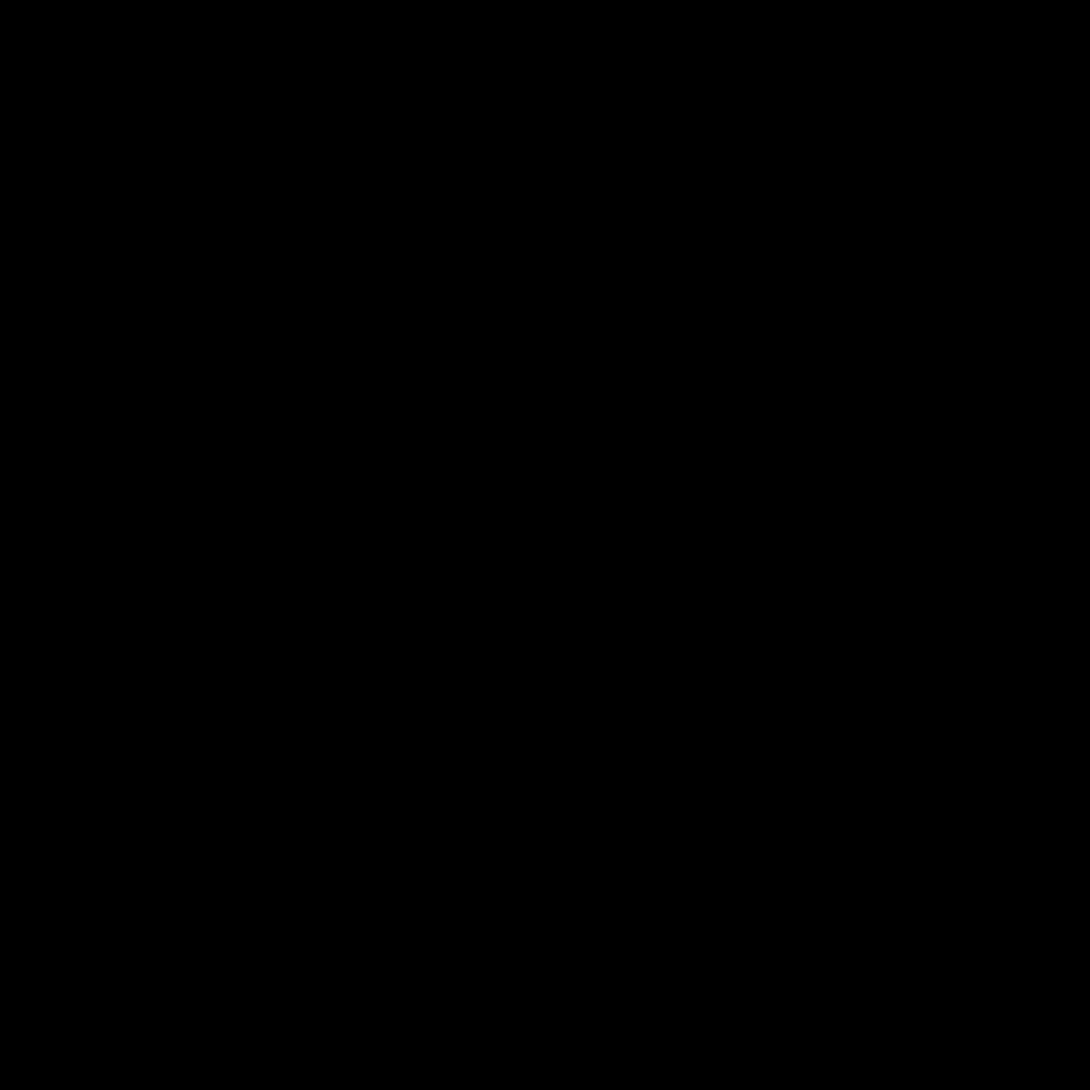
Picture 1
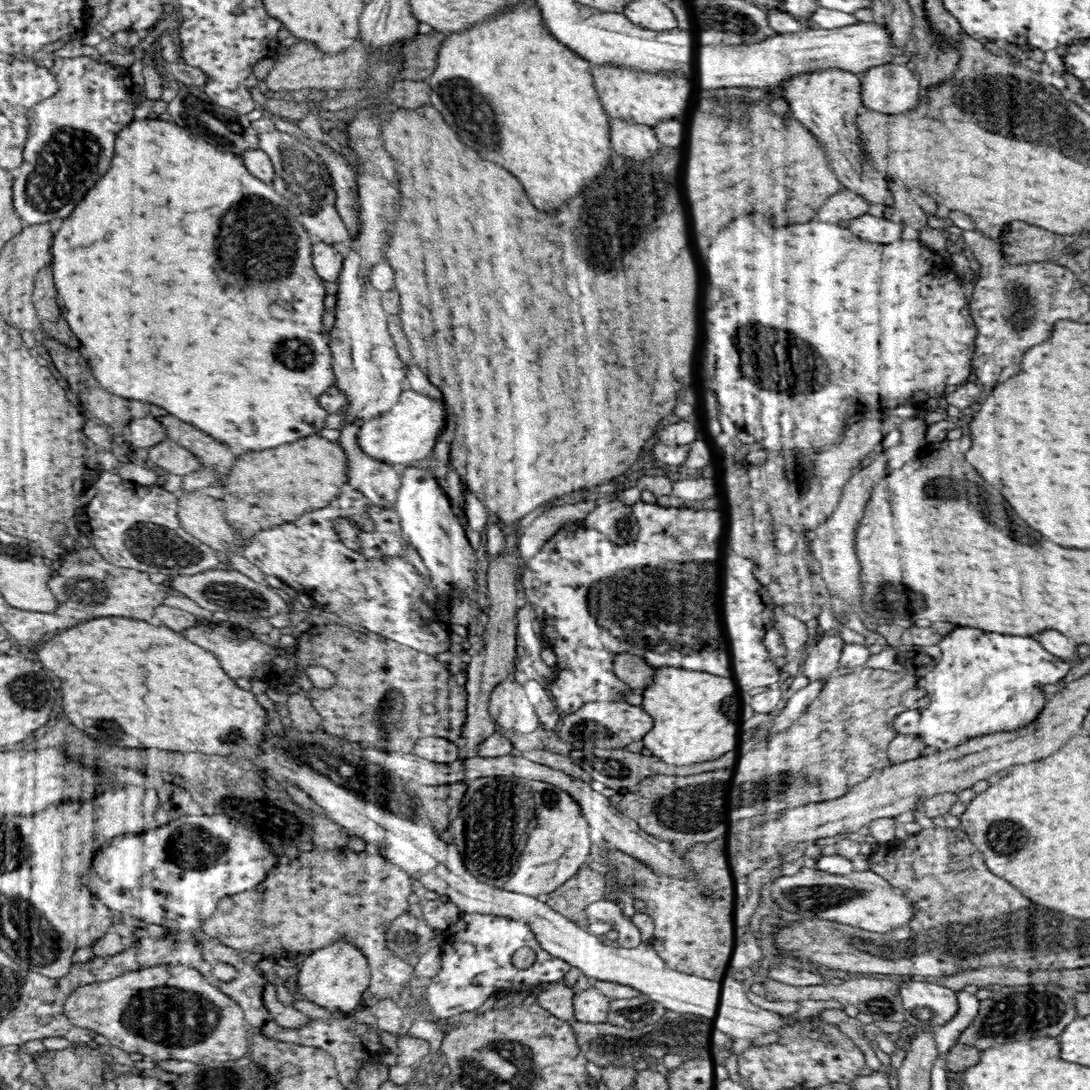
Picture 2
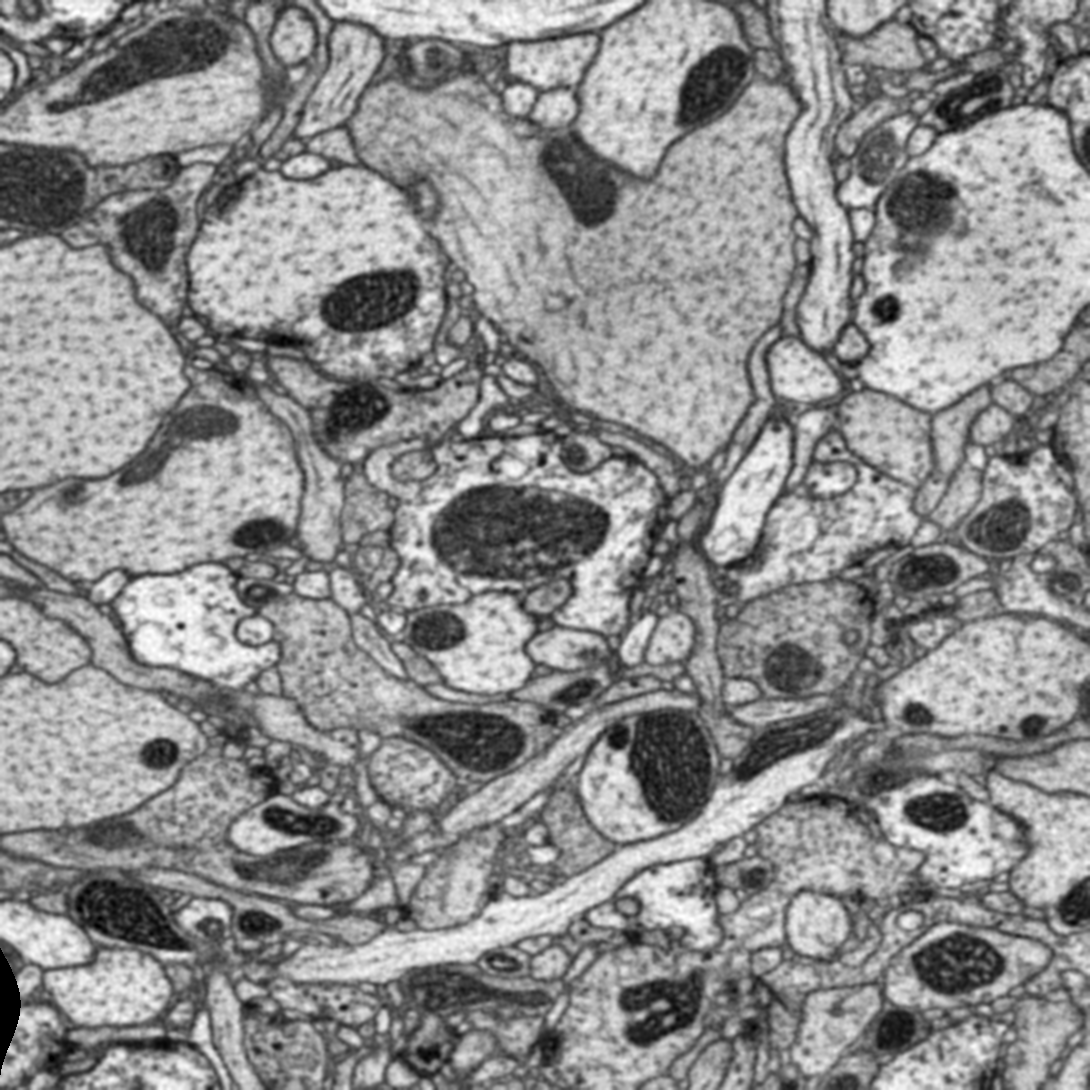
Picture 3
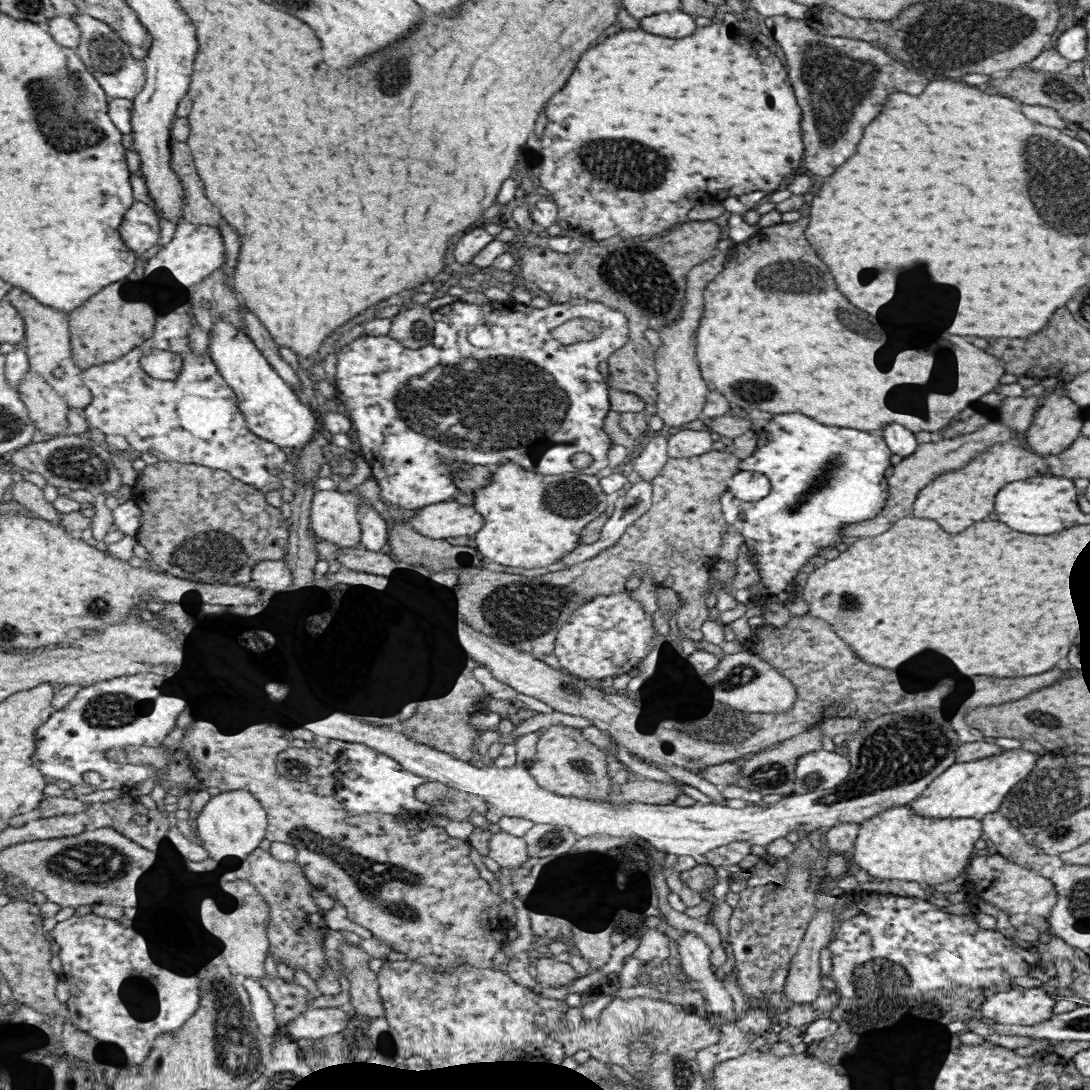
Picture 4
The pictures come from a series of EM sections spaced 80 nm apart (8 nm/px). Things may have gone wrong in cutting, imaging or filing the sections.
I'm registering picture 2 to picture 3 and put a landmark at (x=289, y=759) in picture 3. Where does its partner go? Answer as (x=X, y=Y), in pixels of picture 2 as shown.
(x=866, y=833)

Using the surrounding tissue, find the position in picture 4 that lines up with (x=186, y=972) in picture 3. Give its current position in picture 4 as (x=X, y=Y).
(x=834, y=824)

